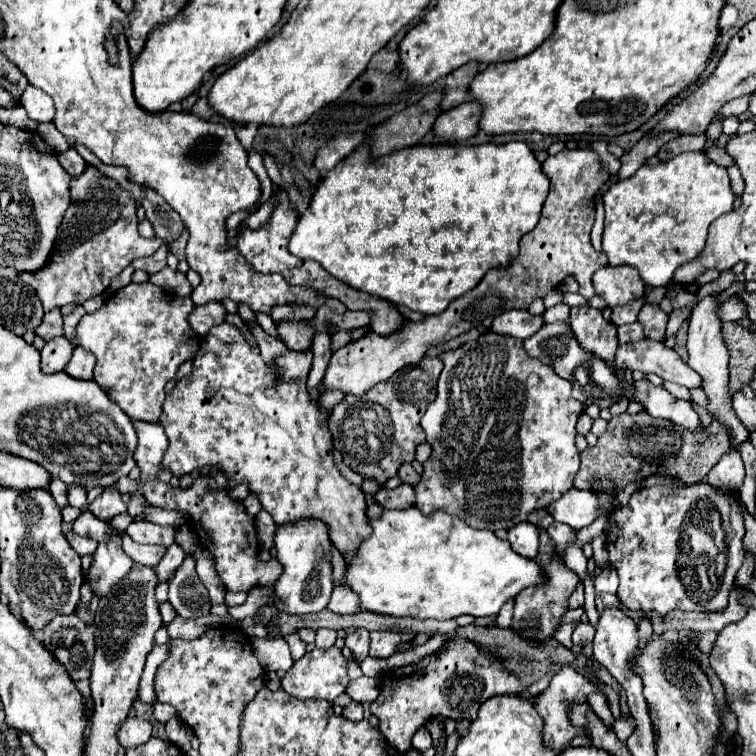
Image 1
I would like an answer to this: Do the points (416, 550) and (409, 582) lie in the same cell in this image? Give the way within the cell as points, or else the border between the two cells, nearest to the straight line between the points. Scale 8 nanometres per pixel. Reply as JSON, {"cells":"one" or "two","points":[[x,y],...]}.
{"cells":"one","points":[[412,566]]}

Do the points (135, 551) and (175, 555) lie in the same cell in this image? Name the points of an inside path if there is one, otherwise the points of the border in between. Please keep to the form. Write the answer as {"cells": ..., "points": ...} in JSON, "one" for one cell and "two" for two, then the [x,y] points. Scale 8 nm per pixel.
{"cells":"two","points":[[154,568],[156,566],[159,566],[159,563],[162,561],[162,558],[166,555],[167,549]]}

